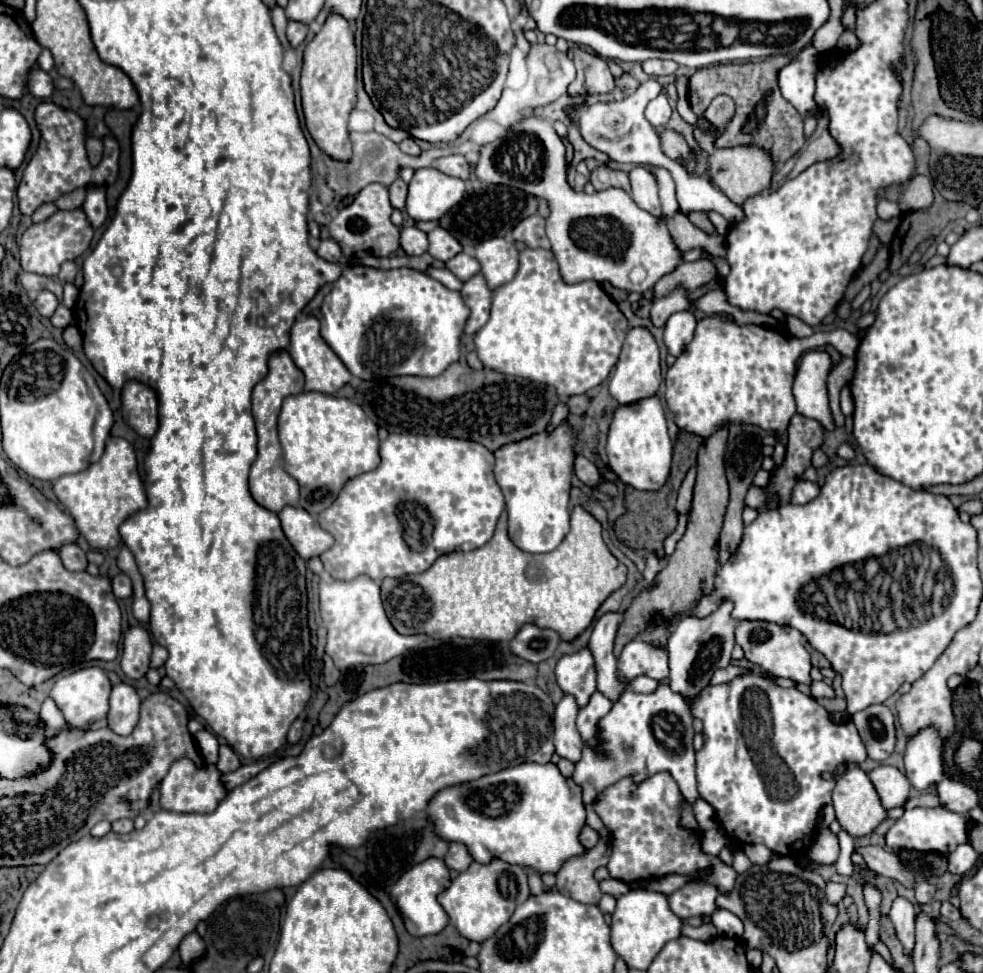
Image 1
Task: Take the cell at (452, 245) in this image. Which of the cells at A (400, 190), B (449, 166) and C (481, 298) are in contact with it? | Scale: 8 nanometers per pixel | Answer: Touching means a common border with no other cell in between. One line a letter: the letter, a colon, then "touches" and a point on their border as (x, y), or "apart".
A: apart
B: apart
C: apart

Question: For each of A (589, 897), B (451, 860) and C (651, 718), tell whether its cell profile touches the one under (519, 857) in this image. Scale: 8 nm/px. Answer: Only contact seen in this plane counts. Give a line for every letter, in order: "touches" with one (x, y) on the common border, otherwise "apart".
A: touches (566, 859)
B: touches (465, 847)
C: touches (580, 790)

